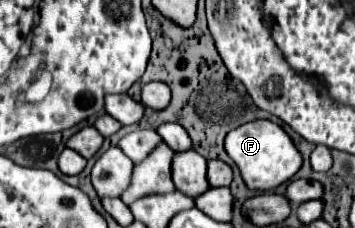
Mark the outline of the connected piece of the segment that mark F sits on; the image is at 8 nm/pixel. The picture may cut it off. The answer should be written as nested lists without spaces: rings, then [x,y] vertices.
[[[253,120],[233,128],[225,138],[225,150],[229,158],[237,164],[247,188],[251,190],[271,190],[287,182],[301,168],[301,154],[293,146],[287,132],[269,120]]]

